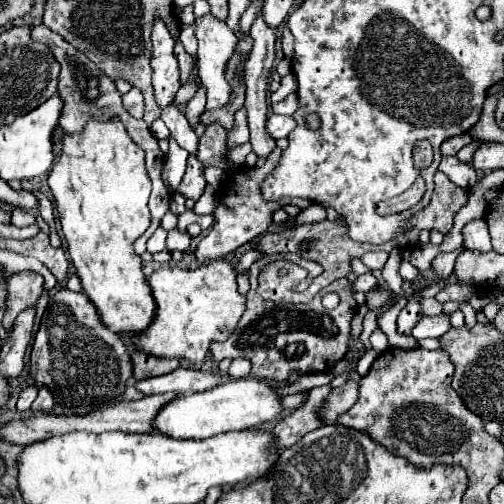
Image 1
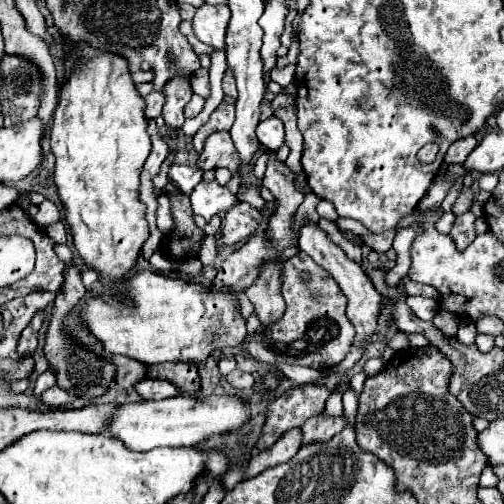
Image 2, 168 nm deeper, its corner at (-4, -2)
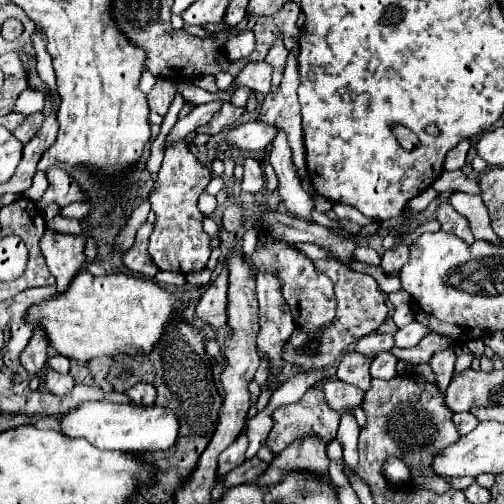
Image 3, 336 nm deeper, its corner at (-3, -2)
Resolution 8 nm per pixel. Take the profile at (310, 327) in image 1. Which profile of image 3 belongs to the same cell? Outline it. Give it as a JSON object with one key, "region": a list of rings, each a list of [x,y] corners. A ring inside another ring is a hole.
{"region":[[[331,258],[329,260],[315,260],[313,264],[317,266],[317,270],[327,274],[335,284],[337,314],[331,320],[331,324],[327,324],[325,328],[319,328],[315,332],[305,332],[301,328],[295,328],[291,338],[285,342],[283,352],[281,352],[283,362],[287,362],[291,366],[297,366],[303,372],[323,370],[325,366],[337,364],[339,358],[345,354],[345,350],[349,346],[353,346],[357,340],[365,338],[367,334],[375,332],[387,316],[385,296],[381,294],[381,290],[377,286],[377,282],[373,280],[373,276],[349,270],[347,266],[343,266],[341,262],[331,260]]]}

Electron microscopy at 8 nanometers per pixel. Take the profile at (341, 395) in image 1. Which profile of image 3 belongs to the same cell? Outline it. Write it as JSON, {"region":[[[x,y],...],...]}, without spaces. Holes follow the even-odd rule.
{"region":[[[307,434],[291,442],[281,454],[273,458],[269,470],[257,480],[257,484],[263,486],[263,484],[279,482],[289,468],[317,470],[317,474],[327,474],[327,466],[329,466],[327,442],[315,434]]]}

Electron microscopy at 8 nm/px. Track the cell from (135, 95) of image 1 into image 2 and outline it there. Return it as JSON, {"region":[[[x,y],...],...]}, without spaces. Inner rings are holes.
{"region":[[[152,92],[146,98],[146,116],[148,118],[158,118],[162,114],[162,104],[164,104],[164,94],[162,92]]]}

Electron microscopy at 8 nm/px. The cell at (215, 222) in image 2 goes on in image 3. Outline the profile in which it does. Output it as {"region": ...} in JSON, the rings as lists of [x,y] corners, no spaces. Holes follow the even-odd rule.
{"region":[[[201,194],[201,198],[199,198],[199,212],[201,212],[203,216],[213,216],[215,208],[217,208],[215,196],[209,196],[209,194]]]}

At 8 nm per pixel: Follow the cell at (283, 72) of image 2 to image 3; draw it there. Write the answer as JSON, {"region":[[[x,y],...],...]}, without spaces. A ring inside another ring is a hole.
{"region":[[[277,40],[277,42],[273,44],[273,48],[269,50],[267,58],[265,58],[265,60],[273,66],[273,86],[277,86],[277,84],[281,82],[281,78],[283,78],[283,70],[285,70],[287,56],[289,56],[289,52],[285,50],[283,42],[281,42],[281,40]]]}

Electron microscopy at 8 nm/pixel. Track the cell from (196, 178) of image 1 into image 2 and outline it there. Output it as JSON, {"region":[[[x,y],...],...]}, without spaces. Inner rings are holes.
{"region":[[[216,132],[206,138],[204,150],[198,158],[200,170],[216,170],[228,168],[232,170],[232,180],[228,182],[228,190],[236,196],[240,188],[240,158],[234,148],[234,142],[228,132]]]}

